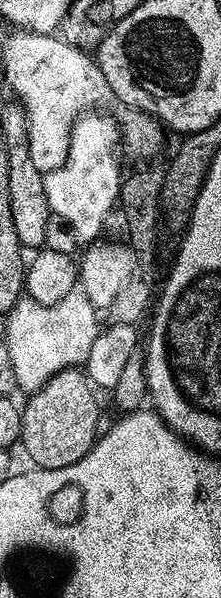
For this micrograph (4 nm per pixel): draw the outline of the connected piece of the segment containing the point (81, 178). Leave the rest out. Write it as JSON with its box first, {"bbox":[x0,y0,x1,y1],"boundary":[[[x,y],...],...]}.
{"bbox":[43,112,121,244],"boundary":[[[87,112],[71,127],[67,159],[56,170],[46,171],[43,183],[45,196],[56,219],[64,218],[75,229],[75,238],[91,244],[104,233],[105,216],[116,209],[119,200],[121,173],[121,126],[107,114]]]}

